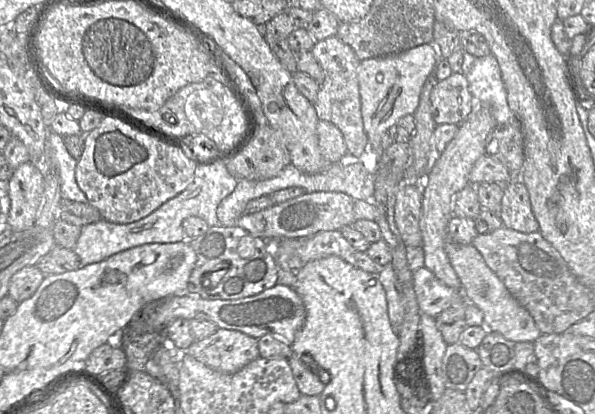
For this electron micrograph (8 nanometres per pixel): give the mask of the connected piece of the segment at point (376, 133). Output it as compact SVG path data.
M431 43L431 44L424 44L421 46L414 47L410 50L407 50L405 52L402 52L400 54L396 55L391 55L391 56L385 56L385 57L378 57L378 58L371 58L371 59L366 59L363 61L360 61L358 71L357 71L357 79L358 79L358 84L359 84L359 93L360 93L360 99L361 99L361 113L362 113L362 119L363 119L363 124L364 124L364 129L365 132L368 136L369 140L369 149L376 154L378 157L378 167L379 167L379 158L384 152L382 146L381 146L381 139L382 136L393 126L397 125L397 122L404 116L407 115L413 115L419 105L419 100L420 100L420 95L423 86L425 83L433 76L437 62L439 59L439 54L437 53L437 48L436 46Z

